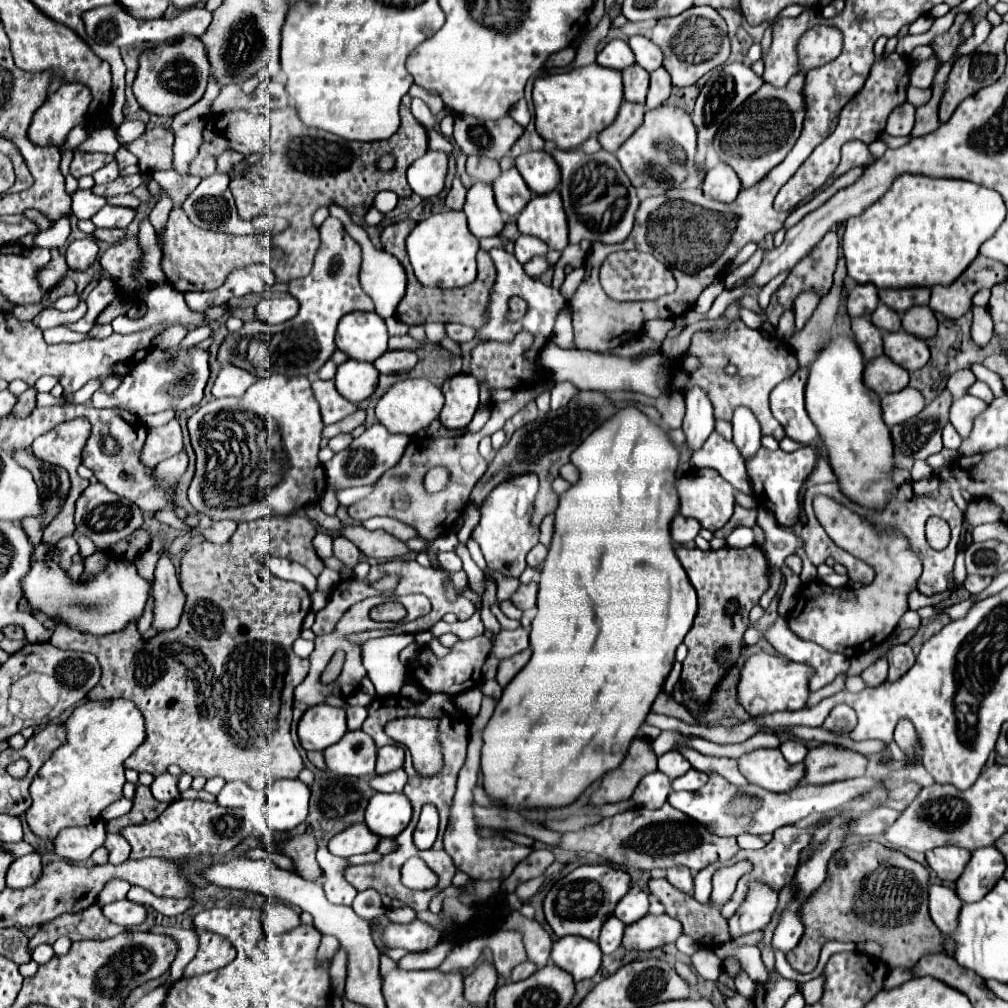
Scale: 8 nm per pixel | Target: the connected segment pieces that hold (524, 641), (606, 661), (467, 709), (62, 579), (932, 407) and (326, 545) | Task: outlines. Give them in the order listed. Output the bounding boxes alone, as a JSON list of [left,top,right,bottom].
[[492,628,528,660],[482,408,696,810],[454,688,482,716],[22,558,152,636],[892,390,952,460],[314,532,332,558]]

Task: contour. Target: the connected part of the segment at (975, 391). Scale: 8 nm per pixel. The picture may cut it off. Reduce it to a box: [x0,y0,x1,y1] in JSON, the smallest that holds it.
[966,381,994,404]

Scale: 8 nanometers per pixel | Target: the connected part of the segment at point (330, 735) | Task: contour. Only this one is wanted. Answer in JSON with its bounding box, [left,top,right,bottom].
[298,704,346,750]

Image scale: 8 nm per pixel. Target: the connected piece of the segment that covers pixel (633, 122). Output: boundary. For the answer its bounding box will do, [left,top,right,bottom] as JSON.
[598,102,644,152]

